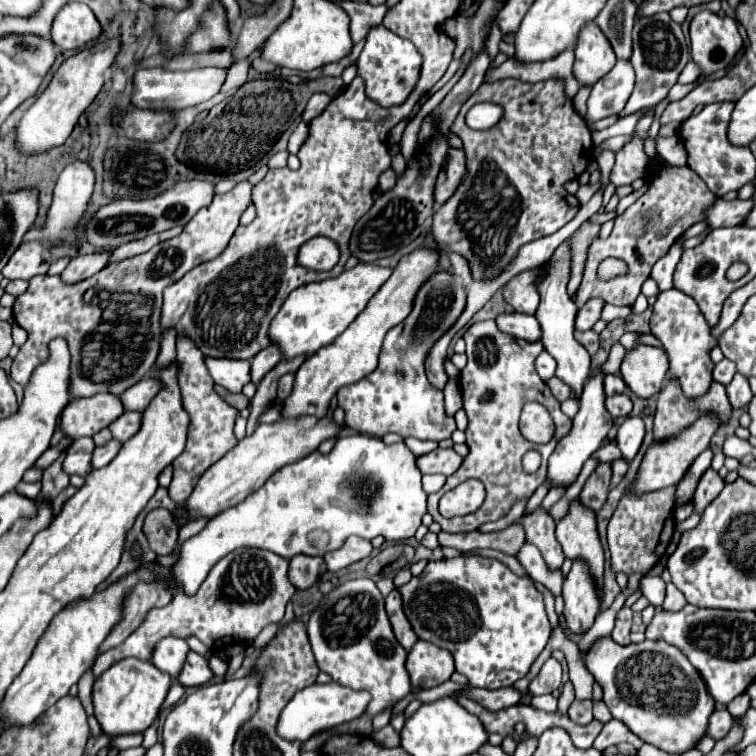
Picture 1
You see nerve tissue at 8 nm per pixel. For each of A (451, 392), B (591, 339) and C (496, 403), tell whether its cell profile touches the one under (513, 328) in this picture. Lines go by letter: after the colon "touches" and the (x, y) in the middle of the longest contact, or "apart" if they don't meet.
A: apart
B: apart
C: touches (513, 336)

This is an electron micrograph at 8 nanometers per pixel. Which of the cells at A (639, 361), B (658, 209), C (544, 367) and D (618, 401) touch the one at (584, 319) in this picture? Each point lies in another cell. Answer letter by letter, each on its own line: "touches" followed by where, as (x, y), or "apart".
A: apart
B: touches (592, 298)
C: apart
D: apart

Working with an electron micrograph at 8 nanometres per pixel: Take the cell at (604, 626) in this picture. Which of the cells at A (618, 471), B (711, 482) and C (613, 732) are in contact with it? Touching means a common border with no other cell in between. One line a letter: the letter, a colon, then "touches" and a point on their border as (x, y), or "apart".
A: apart
B: apart
C: apart

